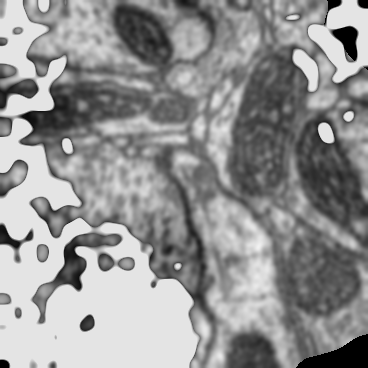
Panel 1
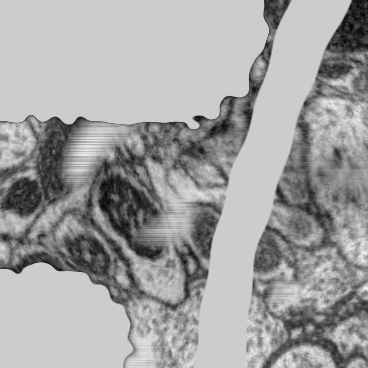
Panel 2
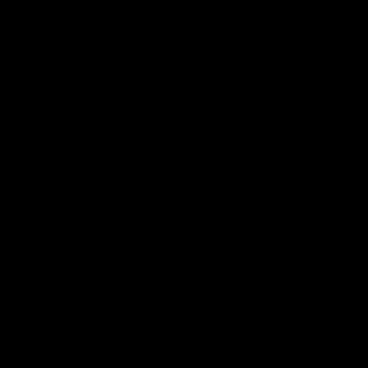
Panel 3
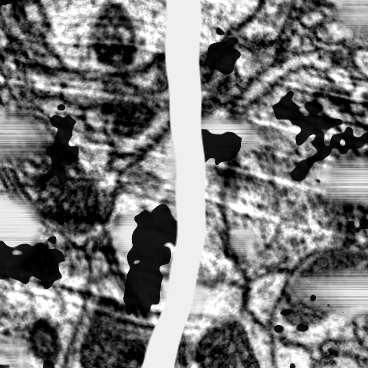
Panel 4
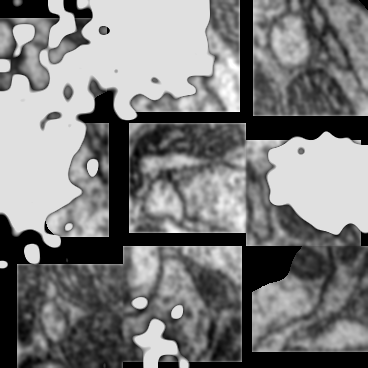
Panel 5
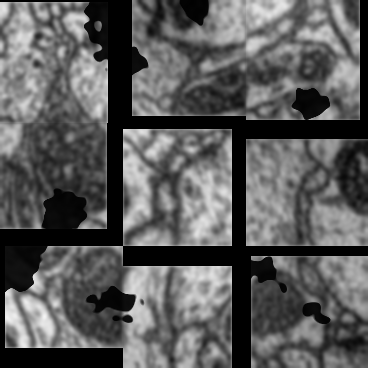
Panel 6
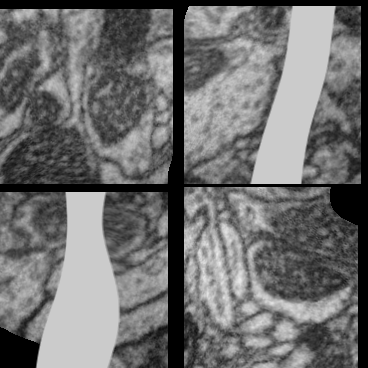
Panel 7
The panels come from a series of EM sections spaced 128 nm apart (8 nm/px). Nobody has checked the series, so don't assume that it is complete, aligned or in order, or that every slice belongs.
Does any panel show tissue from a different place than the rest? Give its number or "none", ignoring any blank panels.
none

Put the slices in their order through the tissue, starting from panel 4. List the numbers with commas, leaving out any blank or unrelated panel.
4, 1, 6, 5, 7, 2

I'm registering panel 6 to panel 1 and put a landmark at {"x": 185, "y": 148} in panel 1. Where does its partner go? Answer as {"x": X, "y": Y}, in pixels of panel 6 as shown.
{"x": 168, "y": 157}

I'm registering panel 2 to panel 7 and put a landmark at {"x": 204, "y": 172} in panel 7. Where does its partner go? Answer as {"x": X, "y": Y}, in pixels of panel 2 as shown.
{"x": 327, "y": 248}

